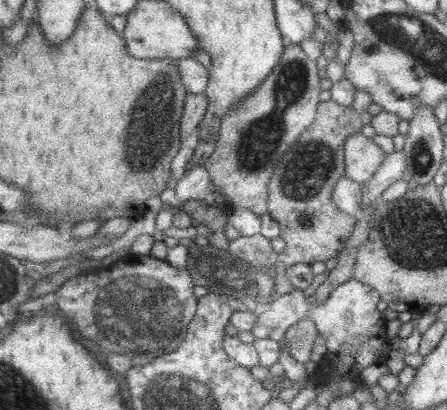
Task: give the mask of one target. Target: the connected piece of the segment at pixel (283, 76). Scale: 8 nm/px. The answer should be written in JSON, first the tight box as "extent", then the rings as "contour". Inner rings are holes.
{"extent":[202,43,321,216],"contour":[[[294,43],[286,44],[283,48],[278,64],[272,68],[272,72],[259,84],[254,92],[245,96],[237,106],[231,108],[219,122],[219,134],[216,146],[210,157],[202,163],[210,178],[217,188],[216,192],[224,200],[224,213],[234,208],[245,208],[254,212],[256,216],[267,213],[266,183],[270,180],[270,174],[280,160],[282,152],[286,152],[298,139],[316,116],[318,93],[321,91],[318,70],[314,59],[307,57]]]}

